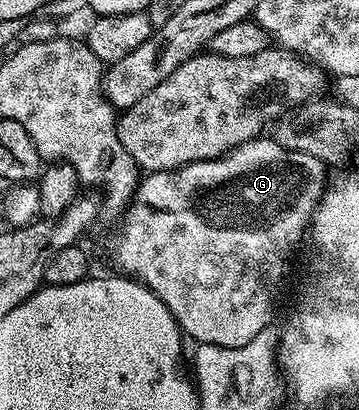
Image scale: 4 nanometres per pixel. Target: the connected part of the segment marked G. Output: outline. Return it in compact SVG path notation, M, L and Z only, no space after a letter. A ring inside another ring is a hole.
M258 137L247 141L241 147L228 151L218 159L207 161L195 161L188 163L186 167L177 167L174 171L154 171L146 174L138 182L133 198L129 200L120 216L121 228L113 239L113 259L122 267L126 276L132 277L145 284L149 290L155 292L159 301L167 305L167 309L175 317L178 327L186 336L193 338L194 344L206 343L207 345L219 345L220 347L238 347L247 345L251 337L255 337L263 330L266 330L265 323L265 299L273 295L273 290L281 283L285 275L285 262L289 254L297 247L301 234L306 234L311 223L311 216L322 195L327 190L327 178L325 179L326 164L320 159L311 157L307 153L288 151L283 149L272 137Z

